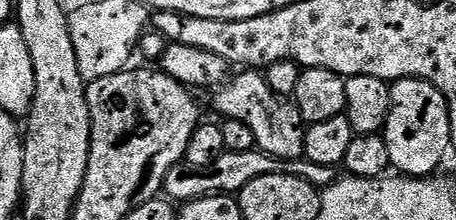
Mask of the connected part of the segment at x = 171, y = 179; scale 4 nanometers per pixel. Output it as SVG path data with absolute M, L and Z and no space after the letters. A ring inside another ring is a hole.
M256 147L249 151L223 153L221 159L209 163L209 167L193 167L184 159L171 168L169 175L165 175L162 192L175 203L189 202L215 194L238 195L245 187L245 183L253 183L253 179L261 175L293 175L297 179L305 179L310 185L322 191L335 182L337 169L333 165L318 165L306 159L286 161Z

